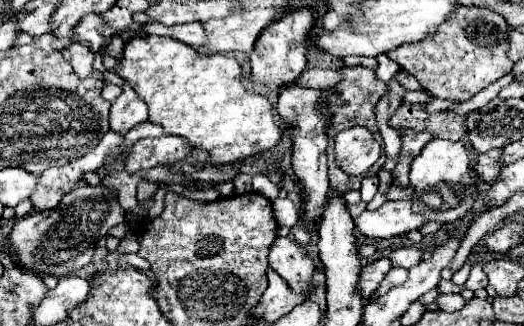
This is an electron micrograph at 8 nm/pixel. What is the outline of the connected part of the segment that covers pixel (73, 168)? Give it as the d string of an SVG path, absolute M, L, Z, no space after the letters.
M108 132L106 136L102 136L100 144L90 150L88 154L84 154L82 158L62 166L62 168L48 168L38 176L38 188L32 192L30 202L36 210L50 210L56 208L56 204L62 200L64 194L68 194L76 182L80 182L82 174L92 170L96 172L98 168L104 166L104 158L108 156L108 150L114 150L116 146L120 146L124 140L122 134L116 132Z

